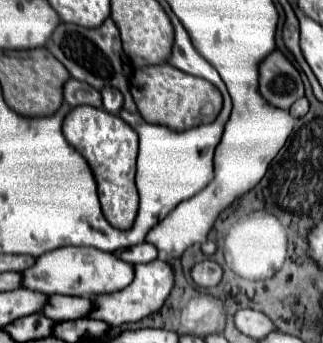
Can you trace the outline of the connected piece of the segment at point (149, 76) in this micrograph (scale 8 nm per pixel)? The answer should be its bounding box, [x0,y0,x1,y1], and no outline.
[131,63,223,129]

